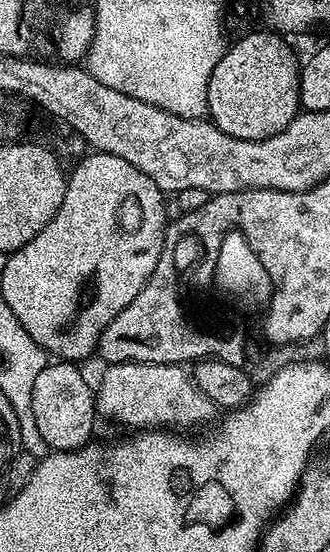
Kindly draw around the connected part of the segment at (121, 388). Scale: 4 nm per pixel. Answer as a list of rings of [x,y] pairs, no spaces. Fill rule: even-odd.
[[[117,362],[106,367],[95,390],[95,409],[100,415],[112,418],[131,428],[174,428],[191,432],[194,426],[211,422],[217,407],[197,388],[194,377],[182,365],[153,364],[152,362]]]

